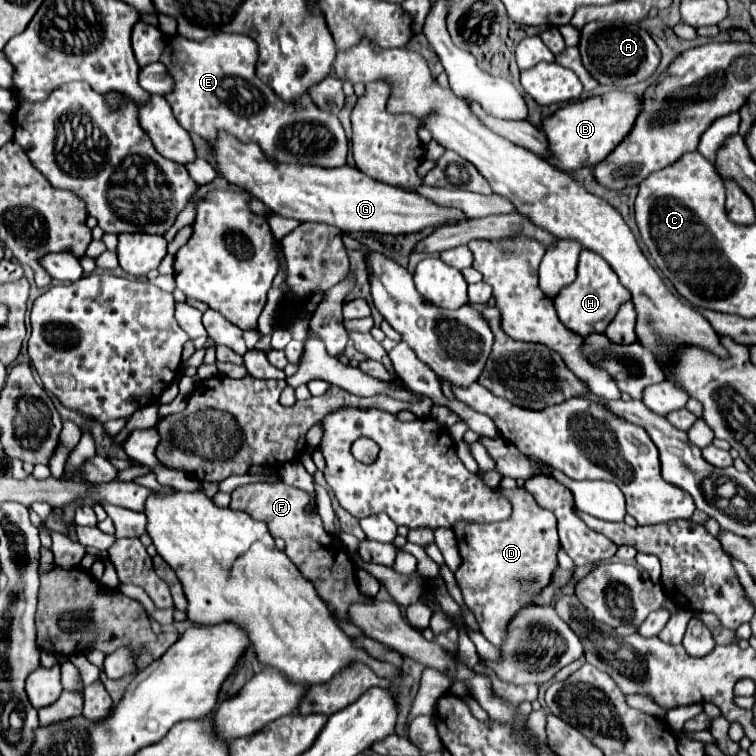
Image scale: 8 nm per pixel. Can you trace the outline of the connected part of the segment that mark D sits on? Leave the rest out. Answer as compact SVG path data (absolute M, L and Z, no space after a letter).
M517 487L513 491L511 489L499 489L499 491L503 491L503 495L507 495L507 499L511 499L511 505L513 505L513 513L507 521L485 523L485 525L459 523L459 527L455 527L459 553L463 559L459 571L455 573L457 585L461 587L465 605L469 607L469 611L475 615L479 623L479 631L487 641L491 641L497 647L499 643L503 643L505 627L515 615L515 611L519 611L527 603L533 603L533 597L547 587L551 573L557 567L557 549L559 549L555 515L551 511L539 507L539 503L533 499L533 495L527 489Z

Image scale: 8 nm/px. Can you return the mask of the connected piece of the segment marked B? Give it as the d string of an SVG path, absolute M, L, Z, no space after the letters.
M607 91L599 97L587 97L577 103L569 103L559 109L555 115L543 121L543 133L547 135L551 153L555 159L549 159L561 171L575 171L581 167L593 167L603 161L635 125L637 115L641 113L643 97L625 91Z

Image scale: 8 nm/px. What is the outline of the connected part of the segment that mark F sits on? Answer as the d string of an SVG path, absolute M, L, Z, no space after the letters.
M249 483L249 485L243 485L243 487L237 487L231 495L231 509L241 509L241 511L247 511L253 519L259 519L259 521L265 521L267 527L269 527L269 533L277 539L281 537L285 541L285 553L287 557L297 565L297 569L315 585L315 589L319 591L321 599L331 603L339 617L341 619L347 619L347 607L355 601L371 601L369 597L363 597L357 589L357 581L355 581L355 567L351 565L351 559L347 557L341 541L329 533L325 533L323 529L323 523L321 523L321 517L319 515L307 515L305 509L311 505L311 497L301 491L301 489L295 489L295 487L289 487L285 483Z

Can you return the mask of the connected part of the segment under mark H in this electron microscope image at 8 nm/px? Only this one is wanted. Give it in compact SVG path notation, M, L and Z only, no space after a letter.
M583 249L579 255L577 279L571 285L563 287L563 291L559 291L553 303L561 323L583 337L583 335L591 335L591 331L605 331L605 327L615 317L619 305L625 303L627 299L631 299L629 291L623 289L615 271L611 271L605 259L601 259L597 253L589 249Z

